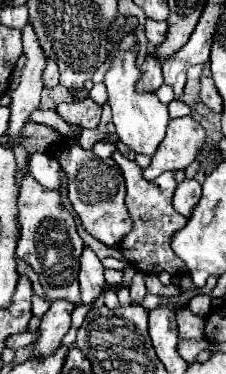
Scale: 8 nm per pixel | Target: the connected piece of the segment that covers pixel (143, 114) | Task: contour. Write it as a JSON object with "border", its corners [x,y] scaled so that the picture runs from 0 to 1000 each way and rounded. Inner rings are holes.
{"border":[[[522,134],[504,144],[496,182],[460,203],[460,225],[478,235],[478,273],[496,283],[496,326],[513,337],[513,358],[531,380],[549,380],[602,412],[646,412],[655,422],[673,422],[726,369],[752,310],[743,310],[743,289],[708,278],[690,251],[602,246],[602,214],[619,209],[619,187],[593,171],[593,160],[602,160],[602,144],[584,134],[558,134],[558,139]]]}

